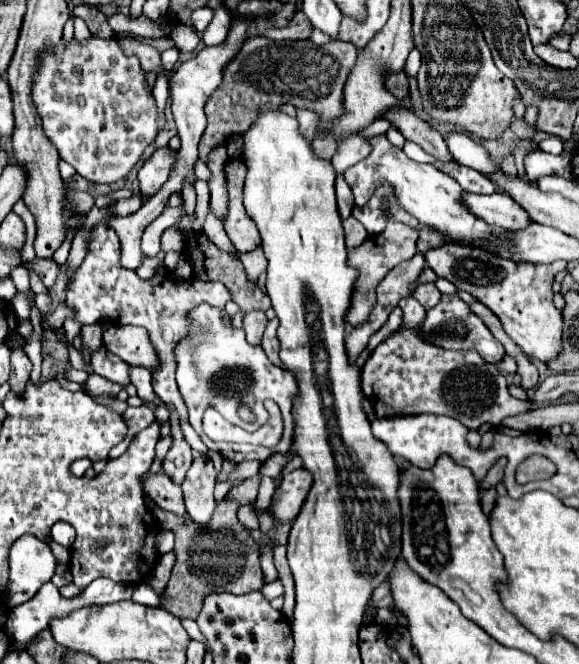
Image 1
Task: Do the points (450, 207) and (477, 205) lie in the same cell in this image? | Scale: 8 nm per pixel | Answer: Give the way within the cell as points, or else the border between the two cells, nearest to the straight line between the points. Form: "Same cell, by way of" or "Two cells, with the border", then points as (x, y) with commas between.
Two cells, with the border (463, 191), (461, 202), (466, 207), (466, 210), (488, 225), (504, 228), (509, 232)

